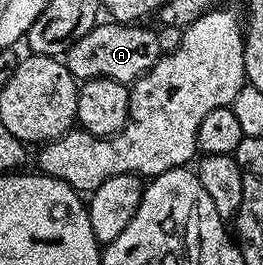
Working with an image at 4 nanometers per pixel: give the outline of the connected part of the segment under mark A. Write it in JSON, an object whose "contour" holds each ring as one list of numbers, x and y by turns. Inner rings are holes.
{"contour":[[97,23,89,35,81,35,65,55,67,70,76,82,92,81,98,77,120,81,130,86,141,75,145,75,164,56,154,28,142,29,139,23]]}

